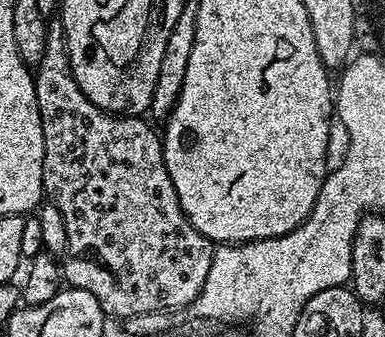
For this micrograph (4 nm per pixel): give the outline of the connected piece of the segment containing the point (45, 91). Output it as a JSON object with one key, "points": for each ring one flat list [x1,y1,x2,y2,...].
{"points":[[54,16,49,19,46,27,48,40,44,44,44,56,40,64,33,71,34,87,36,88,36,104,40,108,40,120,44,128,44,172,42,173,42,188,45,197,54,204,64,218,64,227,67,233,67,246,64,257,60,262,63,279,70,286,80,288,84,292,92,292,96,300,100,300,102,310,106,315,125,320,137,313,156,312,162,309,180,309,192,304,200,296,204,288,204,280,208,280,208,268,212,268,215,243,204,237,188,220,184,208,180,208,180,200,176,196,176,188,172,184,172,176,168,176,168,168,164,164,162,155,162,139,145,121,142,116,119,116,110,114,107,110,96,108,84,92,80,92,80,84,76,84,76,76,72,76,70,57,66,47,66,33,62,27,61,17]]}

